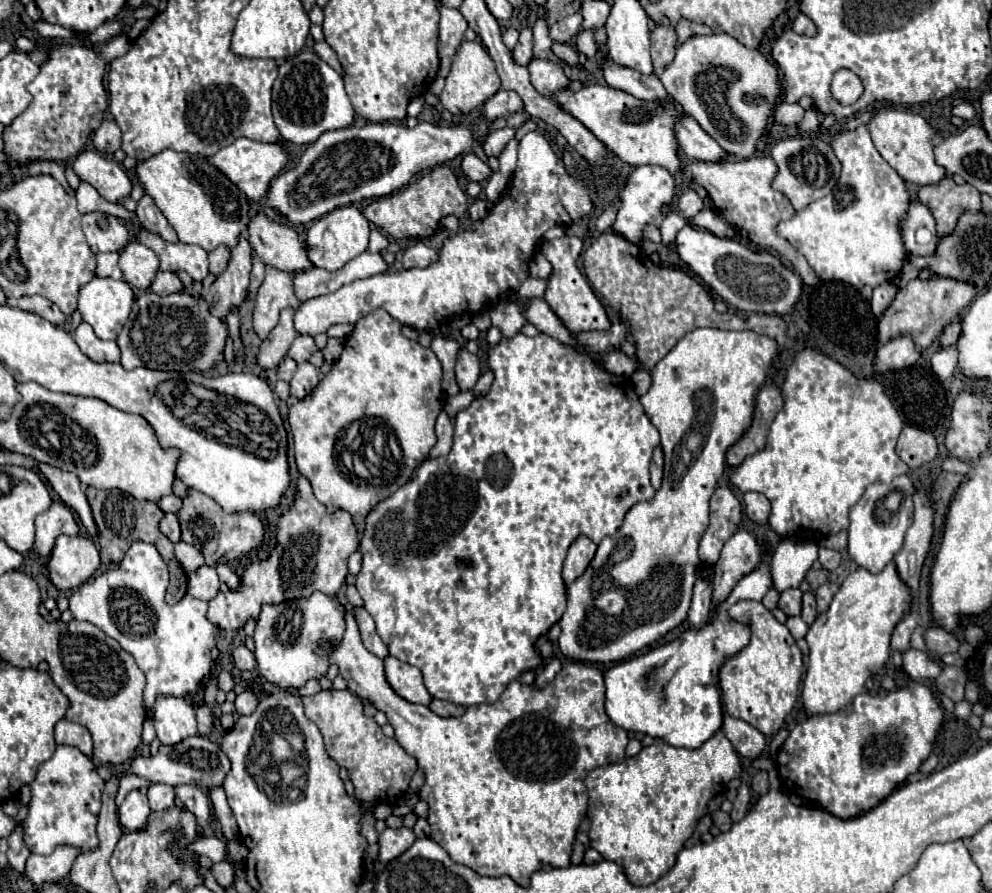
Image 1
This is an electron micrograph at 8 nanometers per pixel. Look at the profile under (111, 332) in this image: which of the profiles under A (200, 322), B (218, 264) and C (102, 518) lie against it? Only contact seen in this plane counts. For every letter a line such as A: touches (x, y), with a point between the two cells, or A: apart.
A: touches (128, 316)
B: apart
C: apart

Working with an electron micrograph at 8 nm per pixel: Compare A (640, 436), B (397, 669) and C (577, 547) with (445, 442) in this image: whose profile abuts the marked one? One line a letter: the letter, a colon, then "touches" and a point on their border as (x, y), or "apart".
A: touches (451, 445)
B: apart
C: apart

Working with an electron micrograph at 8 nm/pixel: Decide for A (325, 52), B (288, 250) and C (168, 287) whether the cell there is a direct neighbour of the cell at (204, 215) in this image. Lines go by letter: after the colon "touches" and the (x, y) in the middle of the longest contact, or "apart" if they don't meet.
A: apart
B: touches (247, 226)
C: apart

